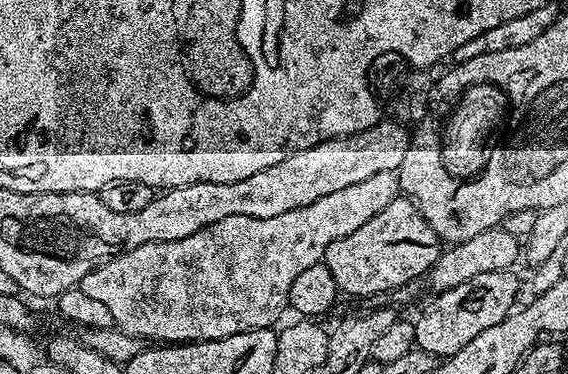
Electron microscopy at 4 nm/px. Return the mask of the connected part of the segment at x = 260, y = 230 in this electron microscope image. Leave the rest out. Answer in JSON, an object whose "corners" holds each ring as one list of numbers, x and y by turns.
{"corners":[[384,172,367,178,367,182,355,182,355,186,346,186,343,190,335,190,335,194,327,194,327,198,319,198,319,202,311,202,311,206,299,206,295,210,287,210,283,214,278,214,275,218,251,218,250,216,223,218,219,222,211,222,211,226,203,226,203,230,195,230,195,234,190,234,187,238,179,238,171,242,151,242,147,246,139,246,130,252,120,252,115,258,103,262,103,266,91,270,91,274,87,274,87,278,81,280,79,287,83,290,83,294,107,305,107,310,111,313,116,327,122,328,127,334,140,337,143,342,184,344,199,340,222,340,231,334,250,332,256,328,273,328,276,320,289,308,291,282,295,282,295,278,299,278,299,274,303,274,303,270,322,263,327,246,331,246,331,242,339,242,339,238,347,238,347,234,351,234,351,230,359,230,359,226,363,226,363,222,371,222,371,218,375,218,375,214,379,214,379,210,383,210,383,206,391,203,398,194,397,173]]}

